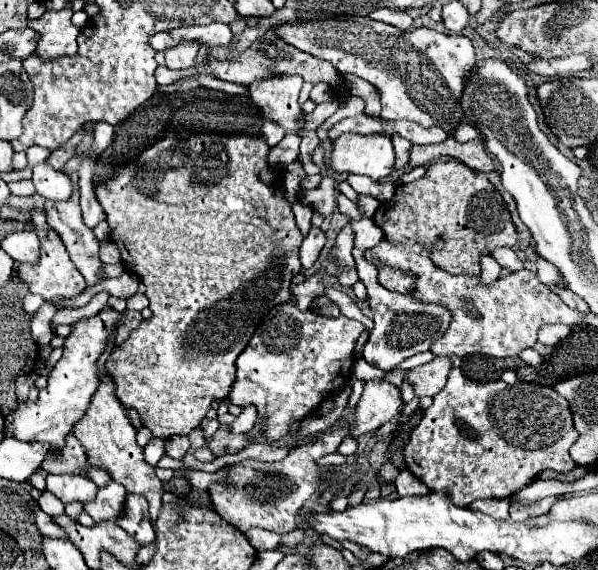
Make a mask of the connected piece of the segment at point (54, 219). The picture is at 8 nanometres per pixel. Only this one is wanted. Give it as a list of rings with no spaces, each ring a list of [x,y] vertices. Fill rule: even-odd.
[[[59,169],[63,171],[71,183],[75,185],[75,193],[67,199],[67,201],[47,201],[45,203],[45,215],[47,215],[47,223],[51,225],[51,229],[55,233],[59,233],[67,253],[71,255],[75,267],[83,273],[85,281],[87,281],[87,287],[95,285],[95,283],[102,282],[105,277],[102,271],[103,263],[99,259],[99,241],[95,239],[93,231],[91,229],[85,229],[83,221],[81,221],[81,213],[79,213],[79,189],[77,189],[77,181],[79,181],[79,173],[77,171],[67,171],[67,169]]]

